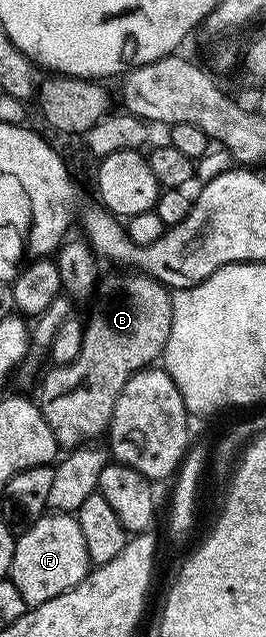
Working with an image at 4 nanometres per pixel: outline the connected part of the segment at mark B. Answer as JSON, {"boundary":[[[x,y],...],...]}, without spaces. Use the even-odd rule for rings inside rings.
{"boundary":[[[112,270],[97,283],[96,305],[86,316],[82,350],[74,362],[49,367],[40,384],[38,403],[46,426],[61,449],[99,441],[107,433],[114,402],[135,372],[155,365],[170,338],[172,292],[145,272]],[[108,276],[108,277],[107,277]]]}

